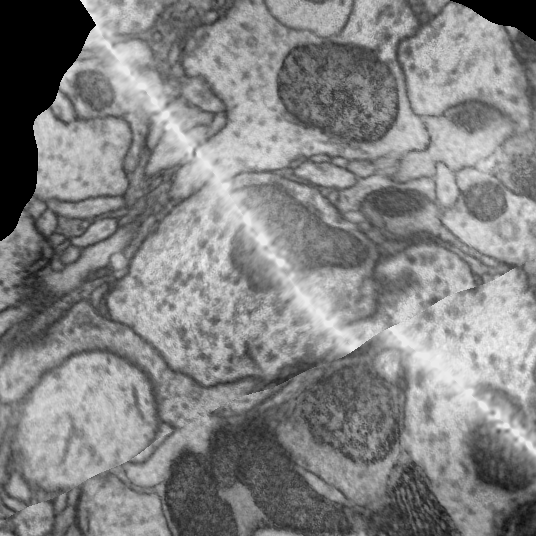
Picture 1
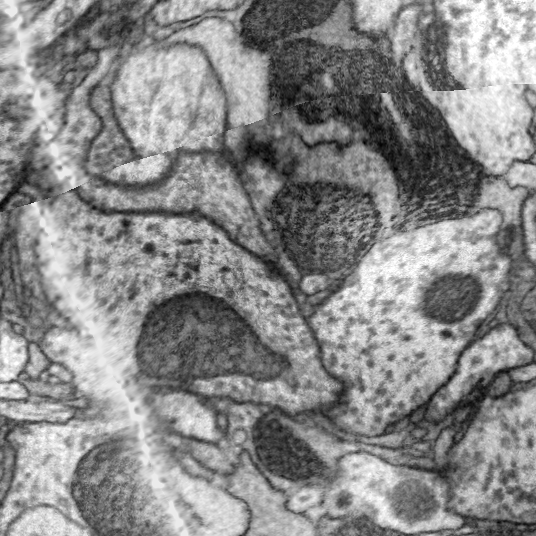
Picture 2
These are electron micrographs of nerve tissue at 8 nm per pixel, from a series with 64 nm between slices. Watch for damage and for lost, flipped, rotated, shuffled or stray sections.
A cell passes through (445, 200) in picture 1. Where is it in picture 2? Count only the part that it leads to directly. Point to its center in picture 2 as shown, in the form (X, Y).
(302, 499)

